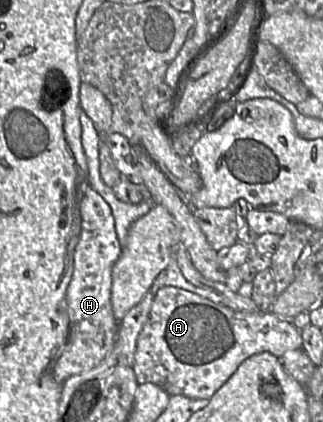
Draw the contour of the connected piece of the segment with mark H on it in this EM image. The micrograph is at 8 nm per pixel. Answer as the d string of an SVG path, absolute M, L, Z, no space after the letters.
M87 186L82 202L83 232L73 259L73 273L66 290L69 316L67 342L53 367L59 384L69 377L92 370L114 348L118 330L111 304L112 268L121 254L113 214L108 203Z

